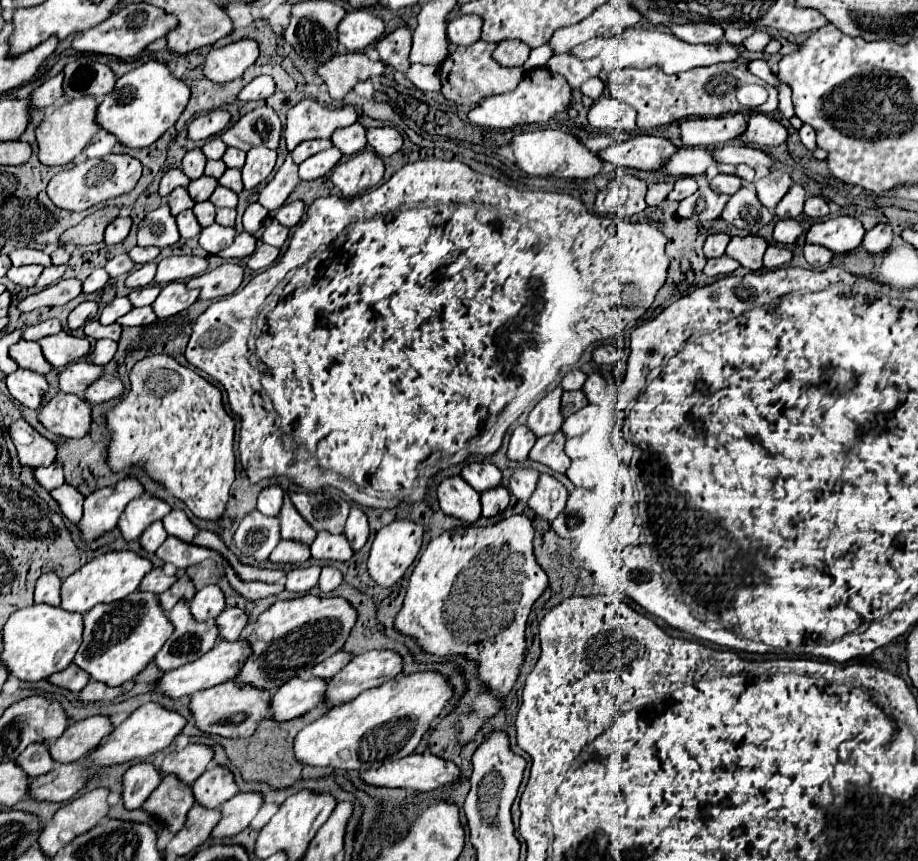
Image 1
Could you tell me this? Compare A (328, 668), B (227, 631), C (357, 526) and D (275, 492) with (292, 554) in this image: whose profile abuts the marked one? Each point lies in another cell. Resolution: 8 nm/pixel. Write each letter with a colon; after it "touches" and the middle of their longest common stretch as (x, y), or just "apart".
A: apart
B: apart
C: apart
D: apart

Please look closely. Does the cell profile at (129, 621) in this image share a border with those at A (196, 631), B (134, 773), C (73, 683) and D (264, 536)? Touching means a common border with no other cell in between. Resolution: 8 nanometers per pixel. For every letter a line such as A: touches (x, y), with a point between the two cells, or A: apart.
A: touches (168, 637)
B: apart
C: touches (82, 669)
D: apart

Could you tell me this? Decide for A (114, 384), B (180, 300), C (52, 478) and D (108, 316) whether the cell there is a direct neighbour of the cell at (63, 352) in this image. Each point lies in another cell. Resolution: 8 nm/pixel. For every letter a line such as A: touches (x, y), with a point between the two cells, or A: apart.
A: apart
B: apart
C: apart
D: apart

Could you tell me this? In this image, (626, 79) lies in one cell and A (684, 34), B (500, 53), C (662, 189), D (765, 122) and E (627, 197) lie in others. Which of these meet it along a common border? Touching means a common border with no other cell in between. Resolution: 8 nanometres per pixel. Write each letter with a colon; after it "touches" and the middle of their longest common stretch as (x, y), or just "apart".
A: apart
B: apart
C: apart
D: touches (765, 113)
E: apart

